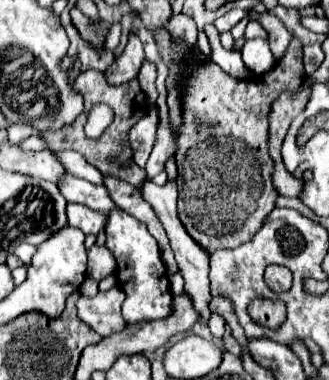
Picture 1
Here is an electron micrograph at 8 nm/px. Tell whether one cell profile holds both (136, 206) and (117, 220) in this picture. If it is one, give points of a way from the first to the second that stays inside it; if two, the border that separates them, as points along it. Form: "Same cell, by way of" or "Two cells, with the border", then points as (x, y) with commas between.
Two cells, with the border (117, 208), (122, 209), (122, 211), (129, 213), (132, 217), (136, 217), (136, 219), (147, 225), (148, 231), (158, 242), (169, 276)

